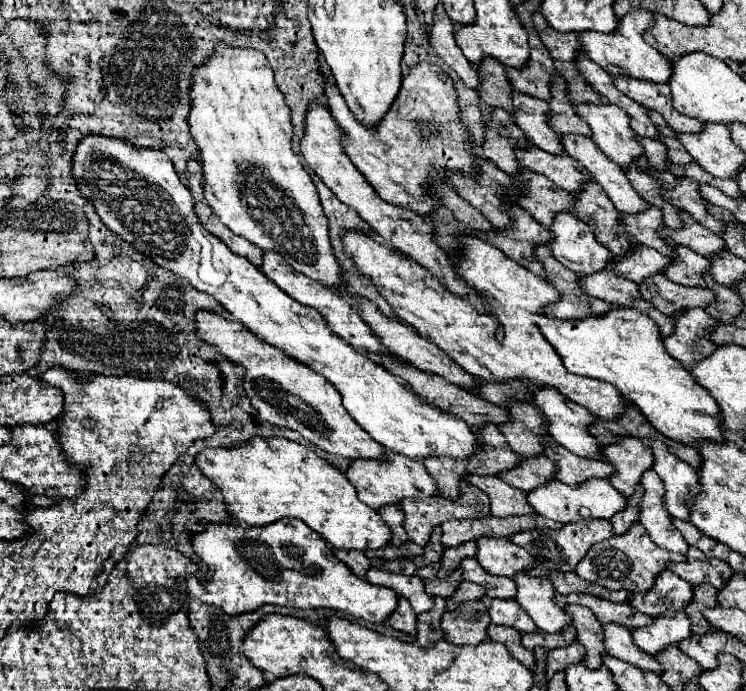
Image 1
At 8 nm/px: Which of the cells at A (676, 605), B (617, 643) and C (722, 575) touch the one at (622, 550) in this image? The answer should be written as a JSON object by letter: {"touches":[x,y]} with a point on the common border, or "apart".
{"A":{"touches":[651,586]},"B":"apart","C":{"touches":[676,561]}}

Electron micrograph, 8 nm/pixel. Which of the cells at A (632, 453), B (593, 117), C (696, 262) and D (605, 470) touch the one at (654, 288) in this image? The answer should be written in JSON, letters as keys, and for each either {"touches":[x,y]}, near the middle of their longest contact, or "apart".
{"A":"apart","B":"apart","C":{"touches":[679,282]},"D":"apart"}

